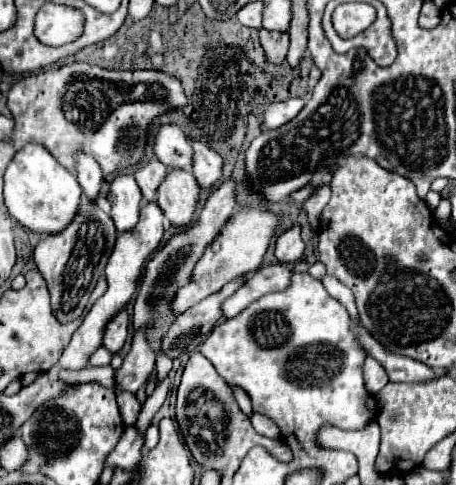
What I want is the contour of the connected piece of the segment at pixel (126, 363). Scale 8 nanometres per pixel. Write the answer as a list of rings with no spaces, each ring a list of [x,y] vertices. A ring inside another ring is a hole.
[[[141,328],[133,336],[131,350],[129,350],[129,354],[123,360],[123,366],[115,372],[117,384],[123,390],[137,392],[145,384],[145,380],[151,376],[153,366],[155,366],[155,352],[153,352],[153,348],[147,342],[145,330]]]

